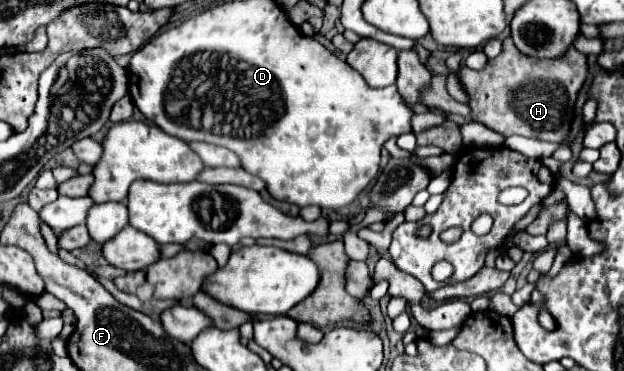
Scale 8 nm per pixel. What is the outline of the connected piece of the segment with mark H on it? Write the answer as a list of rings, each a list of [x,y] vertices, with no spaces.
[[[507,37],[503,41],[503,51],[495,57],[489,59],[487,67],[481,71],[473,71],[469,67],[459,69],[459,83],[469,95],[469,107],[471,107],[471,119],[477,123],[487,125],[489,129],[503,133],[505,137],[509,135],[523,135],[523,137],[535,137],[545,135],[545,141],[551,143],[561,143],[569,135],[569,127],[573,121],[573,105],[577,99],[577,93],[581,85],[587,79],[587,55],[579,53],[575,47],[569,47],[563,57],[555,59],[537,59],[537,57],[527,57],[523,55]]]

